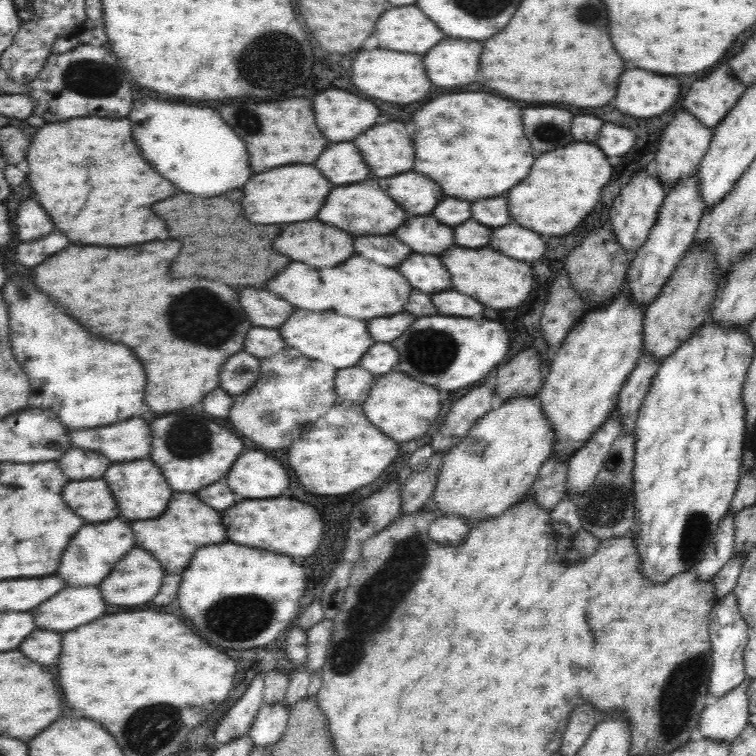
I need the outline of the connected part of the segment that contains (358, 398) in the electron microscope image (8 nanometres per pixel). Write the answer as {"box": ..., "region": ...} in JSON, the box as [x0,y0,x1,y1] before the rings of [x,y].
{"box":[334,364,376,403],"region":[[[356,364],[350,368],[337,369],[334,375],[334,388],[340,400],[361,403],[366,400],[376,378]]]}

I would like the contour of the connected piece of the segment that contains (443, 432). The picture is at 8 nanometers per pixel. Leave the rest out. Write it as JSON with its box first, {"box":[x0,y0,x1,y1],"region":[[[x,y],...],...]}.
{"box":[430,384,496,452],"region":[[[482,384],[478,388],[472,388],[466,396],[452,404],[442,426],[433,433],[430,443],[434,450],[448,452],[454,448],[472,428],[474,421],[482,418],[496,404],[495,386]]]}

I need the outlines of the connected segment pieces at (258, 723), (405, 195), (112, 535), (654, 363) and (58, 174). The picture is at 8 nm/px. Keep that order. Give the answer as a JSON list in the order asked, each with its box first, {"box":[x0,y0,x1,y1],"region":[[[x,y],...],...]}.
[{"box":[249,701,290,746],"region":[[[284,701],[262,706],[249,729],[252,746],[273,745],[286,730],[290,708]]]},{"box":[378,172,442,216],"region":[[[404,172],[394,178],[380,180],[378,184],[402,210],[414,216],[432,212],[434,204],[438,204],[442,198],[438,184],[416,172]]]},{"box":[56,520,132,588],"region":[[[112,520],[106,524],[86,524],[74,534],[74,540],[70,540],[70,544],[66,544],[66,548],[62,550],[62,564],[58,564],[56,576],[60,576],[62,580],[66,580],[68,586],[74,588],[96,586],[108,576],[114,564],[132,548],[132,532],[124,522]]]},{"box":[617,354,660,431],"region":[[[643,354],[638,359],[634,370],[627,376],[617,402],[618,415],[622,417],[622,423],[624,423],[622,431],[635,428],[639,408],[650,388],[653,376],[660,367],[660,359],[654,359],[654,355]]]},{"box":[26,116,174,248],"region":[[[98,116],[66,120],[56,124],[46,124],[36,130],[26,152],[28,164],[28,184],[46,210],[56,230],[60,230],[70,242],[88,242],[94,238],[98,246],[124,248],[130,244],[144,244],[156,240],[164,230],[158,216],[150,212],[150,204],[174,194],[174,186],[160,178],[140,156],[130,138],[128,120],[104,120]]]}]

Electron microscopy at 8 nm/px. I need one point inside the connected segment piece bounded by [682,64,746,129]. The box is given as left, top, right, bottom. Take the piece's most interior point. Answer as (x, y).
(710, 99)

